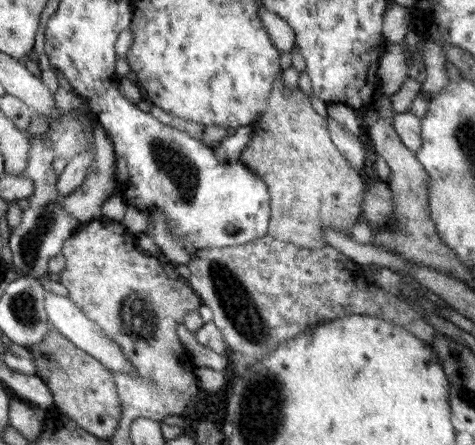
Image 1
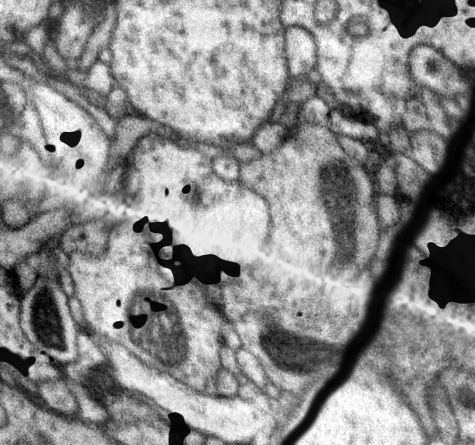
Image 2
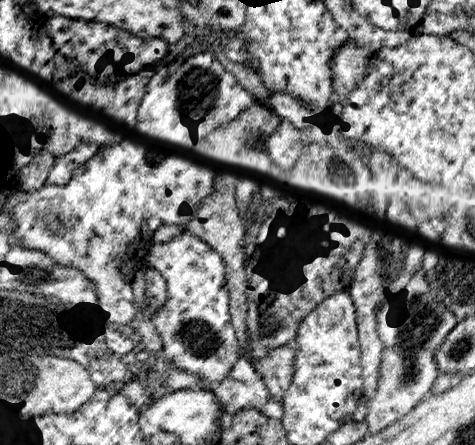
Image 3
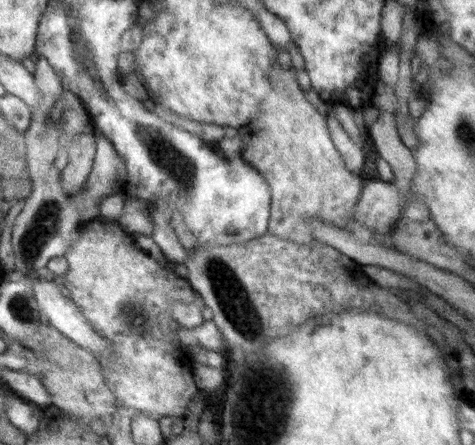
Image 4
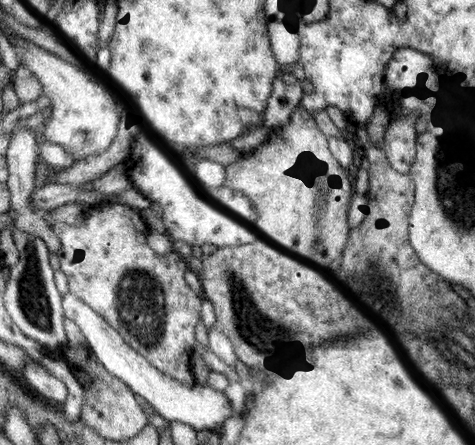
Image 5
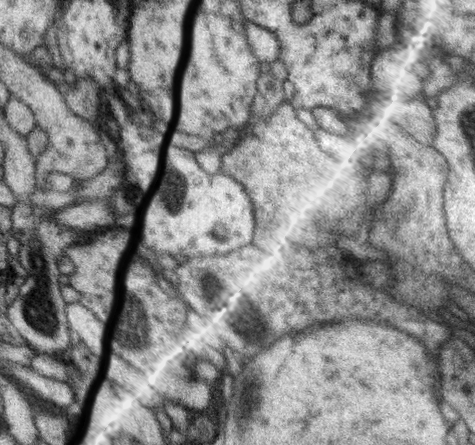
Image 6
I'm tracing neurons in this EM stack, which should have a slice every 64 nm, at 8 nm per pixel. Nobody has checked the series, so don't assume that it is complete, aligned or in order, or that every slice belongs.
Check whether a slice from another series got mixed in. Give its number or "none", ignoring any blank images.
3

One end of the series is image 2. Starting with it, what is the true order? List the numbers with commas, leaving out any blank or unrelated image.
2, 5, 6, 1, 4

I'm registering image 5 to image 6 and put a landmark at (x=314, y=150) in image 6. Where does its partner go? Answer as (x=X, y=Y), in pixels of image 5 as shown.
(x=324, y=154)

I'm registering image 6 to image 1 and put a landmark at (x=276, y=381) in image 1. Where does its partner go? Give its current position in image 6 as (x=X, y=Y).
(x=262, y=369)

